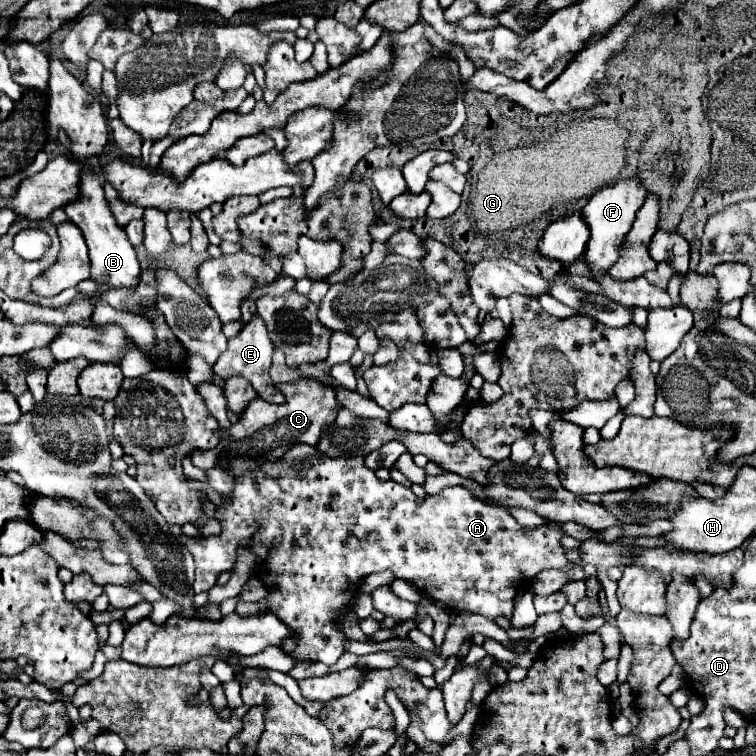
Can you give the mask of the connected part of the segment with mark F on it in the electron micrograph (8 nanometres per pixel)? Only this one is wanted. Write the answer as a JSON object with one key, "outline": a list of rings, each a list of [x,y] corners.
{"outline":[[[619,181],[611,187],[605,187],[603,191],[597,191],[585,205],[583,221],[587,223],[591,237],[587,241],[583,261],[587,263],[591,277],[595,281],[599,281],[611,269],[611,265],[619,259],[619,251],[625,241],[625,235],[629,233],[635,221],[635,213],[643,205],[643,201],[645,201],[645,193],[643,189],[639,189],[639,185],[635,185],[635,181]]]}

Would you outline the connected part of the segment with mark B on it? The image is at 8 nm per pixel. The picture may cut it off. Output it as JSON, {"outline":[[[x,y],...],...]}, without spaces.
{"outline":[[[83,167],[79,173],[79,199],[67,203],[65,213],[69,219],[83,231],[85,243],[91,257],[91,279],[109,287],[133,287],[139,283],[139,263],[133,251],[133,245],[127,241],[127,235],[121,225],[117,225],[107,199],[101,187],[101,173],[95,167]]]}

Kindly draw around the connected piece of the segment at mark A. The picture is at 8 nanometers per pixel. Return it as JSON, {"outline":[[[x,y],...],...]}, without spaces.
{"outline":[[[293,445],[279,461],[263,463],[257,471],[247,473],[243,477],[237,477],[231,495],[223,495],[223,507],[217,509],[217,519],[223,525],[223,531],[217,537],[203,537],[199,541],[185,539],[185,537],[181,539],[181,545],[185,545],[195,559],[193,591],[195,593],[209,591],[215,585],[215,579],[217,579],[219,573],[233,569],[235,549],[239,545],[247,545],[249,549],[255,549],[255,555],[259,557],[259,565],[257,565],[259,567],[259,577],[263,581],[267,581],[267,587],[269,587],[269,597],[267,599],[271,603],[271,613],[275,613],[285,625],[291,625],[291,629],[295,629],[295,633],[299,633],[299,661],[321,661],[325,665],[335,665],[337,659],[345,653],[347,635],[343,633],[343,629],[339,625],[339,615],[353,601],[353,597],[357,593],[357,581],[365,579],[369,573],[391,569],[397,579],[405,579],[405,581],[413,583],[425,597],[441,603],[443,607],[447,607],[453,613],[469,611],[469,613],[479,613],[487,619],[495,619],[497,615],[511,617],[513,599],[515,599],[517,591],[523,589],[525,585],[529,585],[529,579],[533,579],[537,573],[541,573],[545,569],[565,569],[569,565],[567,547],[561,543],[561,539],[567,533],[557,525],[539,525],[535,529],[527,529],[527,527],[521,529],[519,521],[509,511],[505,511],[503,507],[487,505],[487,503],[475,499],[473,493],[469,493],[469,489],[465,489],[465,487],[449,487],[449,489],[443,489],[437,495],[427,495],[421,503],[417,503],[417,499],[415,499],[415,495],[409,487],[403,487],[395,481],[379,481],[375,477],[375,471],[371,471],[363,465],[363,457],[331,459],[331,457],[325,457],[321,451],[317,451],[311,445]]]}

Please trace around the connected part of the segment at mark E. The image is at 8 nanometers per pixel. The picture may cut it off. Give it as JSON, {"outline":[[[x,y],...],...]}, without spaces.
{"outline":[[[255,315],[249,323],[243,323],[239,335],[231,337],[229,339],[229,347],[227,351],[217,359],[217,363],[213,365],[213,371],[221,377],[221,379],[227,379],[227,377],[233,377],[233,375],[241,375],[245,377],[253,389],[257,391],[257,395],[269,403],[283,403],[283,395],[279,395],[279,391],[275,389],[275,383],[271,381],[269,377],[269,367],[271,367],[271,355],[273,355],[273,343],[267,335],[267,329],[265,329],[265,323],[259,315]]]}

